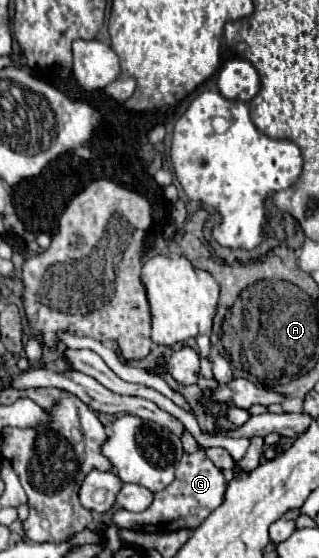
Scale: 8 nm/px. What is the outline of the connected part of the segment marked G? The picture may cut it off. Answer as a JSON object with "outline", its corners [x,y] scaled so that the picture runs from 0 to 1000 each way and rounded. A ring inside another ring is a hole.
{"outline":[[[624,803],[611,814],[574,814],[555,842],[549,860],[511,878],[486,885],[480,903],[455,918],[404,918],[404,914],[367,914],[354,918],[348,939],[423,950],[423,953],[542,953],[542,950],[611,950],[649,921],[661,921],[674,910],[699,903],[712,878],[712,860],[699,846],[649,821],[643,803]]]}

